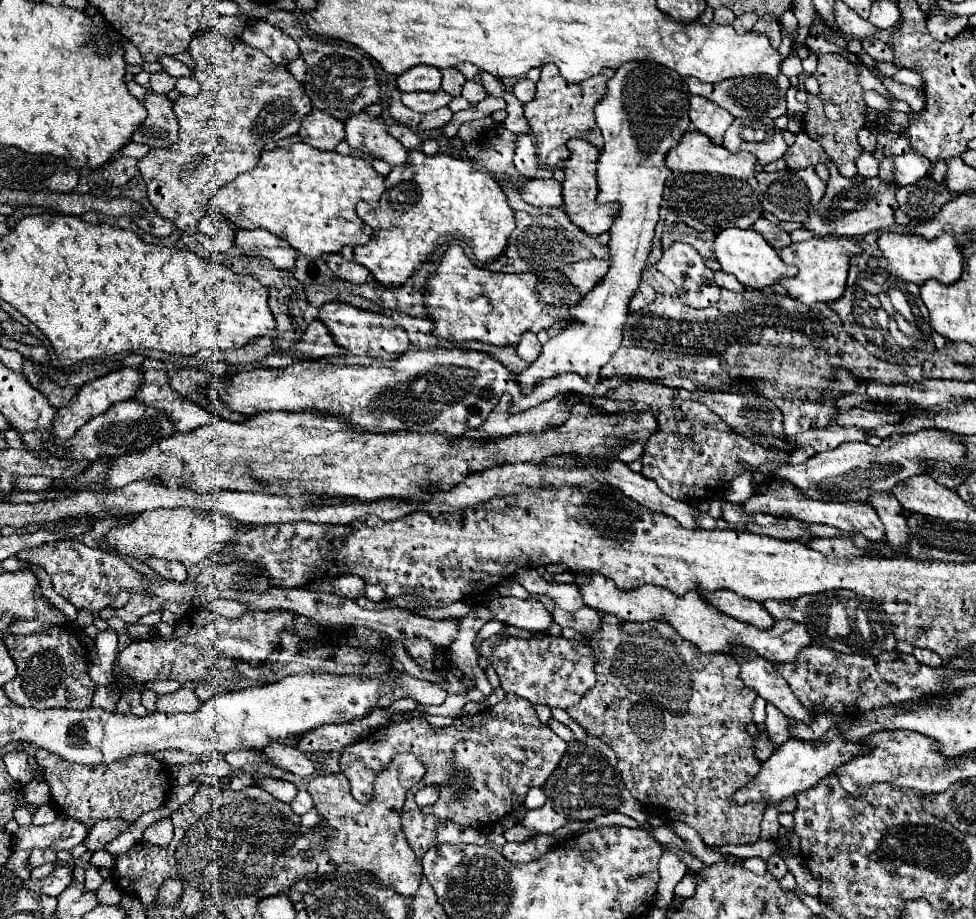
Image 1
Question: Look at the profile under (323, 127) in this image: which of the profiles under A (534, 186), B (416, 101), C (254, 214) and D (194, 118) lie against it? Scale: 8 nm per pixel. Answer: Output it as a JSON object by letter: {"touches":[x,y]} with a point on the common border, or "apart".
{"A":"apart","B":"apart","C":{"touches":[316,148]},"D":{"touches":[302,119]}}

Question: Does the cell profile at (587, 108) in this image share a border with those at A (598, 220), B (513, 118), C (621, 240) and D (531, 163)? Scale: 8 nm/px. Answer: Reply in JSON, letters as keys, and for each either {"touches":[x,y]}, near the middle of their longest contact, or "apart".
{"A":{"touches":[568,148]},"B":{"touches":[526,119]},"C":{"touches":[598,103]},"D":{"touches":[537,152]}}

